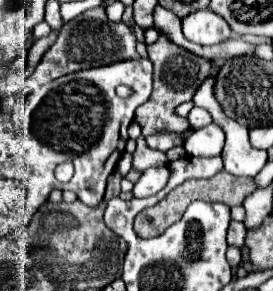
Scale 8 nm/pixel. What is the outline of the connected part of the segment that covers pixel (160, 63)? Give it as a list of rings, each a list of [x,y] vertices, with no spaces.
[[[160,36],[156,44],[148,46],[148,56],[150,56],[150,62],[154,64],[154,92],[148,102],[136,108],[136,116],[134,116],[142,128],[142,136],[148,138],[152,136],[152,132],[188,132],[190,130],[188,120],[174,114],[174,110],[178,104],[192,100],[202,80],[210,74],[210,62],[186,52],[184,48],[172,44],[164,36]]]

